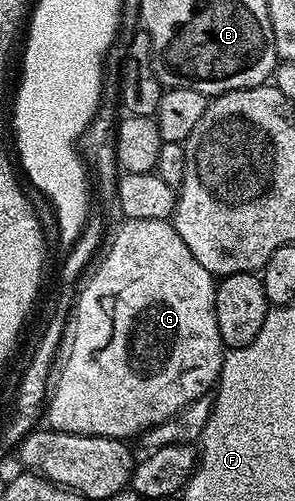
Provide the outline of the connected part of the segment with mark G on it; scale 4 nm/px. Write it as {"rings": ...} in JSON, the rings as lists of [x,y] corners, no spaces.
{"rings":[[[126,219],[121,222],[118,234],[114,237],[114,242],[110,245],[110,250],[106,253],[106,258],[98,265],[98,270],[90,277],[90,282],[86,286],[81,286],[76,299],[81,301],[82,309],[73,309],[78,314],[78,337],[74,337],[74,353],[70,353],[67,360],[61,362],[62,370],[58,373],[58,382],[53,382],[52,392],[48,397],[48,404],[44,409],[44,421],[47,426],[56,431],[65,433],[79,433],[80,435],[92,435],[93,437],[117,437],[119,439],[137,438],[146,430],[156,427],[156,423],[164,423],[176,411],[183,409],[192,399],[200,395],[210,393],[215,388],[218,374],[222,371],[222,359],[224,356],[224,346],[220,339],[220,327],[216,327],[216,311],[214,310],[214,291],[216,288],[216,278],[213,273],[204,271],[188,251],[184,239],[174,230],[173,224],[169,220],[160,219],[136,219],[135,221]]]}

